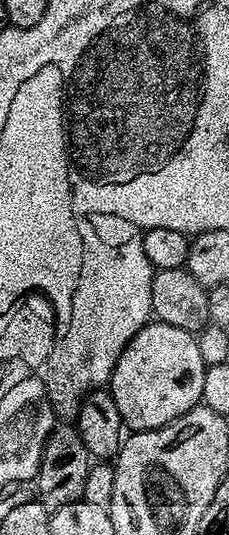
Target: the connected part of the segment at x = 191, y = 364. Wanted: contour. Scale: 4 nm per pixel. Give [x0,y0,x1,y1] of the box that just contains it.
[110,320,205,431]

